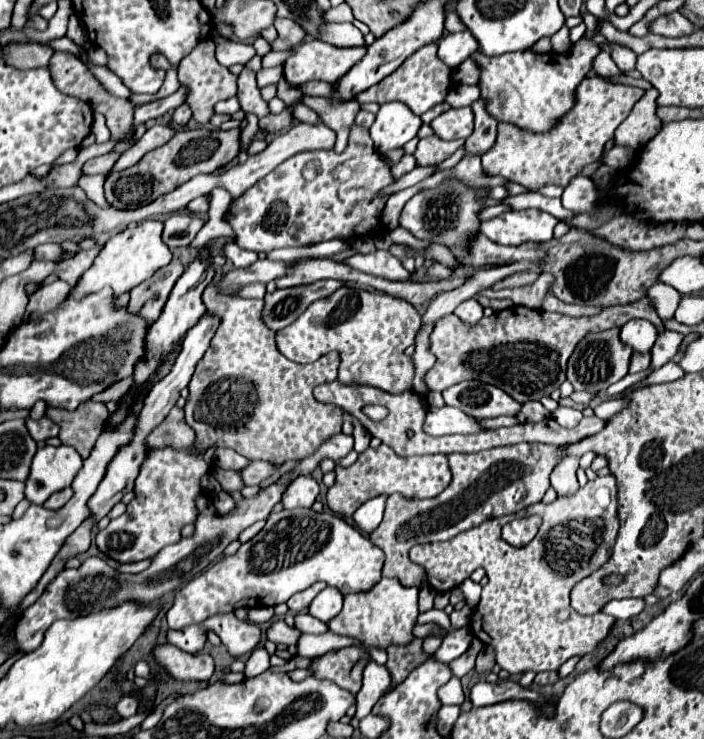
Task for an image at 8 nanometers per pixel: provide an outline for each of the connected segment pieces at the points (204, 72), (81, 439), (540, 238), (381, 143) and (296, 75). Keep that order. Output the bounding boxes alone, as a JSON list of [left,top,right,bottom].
[[178,40,238,124],[46,400,110,458],[482,210,558,246],[370,102,422,154],[284,42,366,86]]

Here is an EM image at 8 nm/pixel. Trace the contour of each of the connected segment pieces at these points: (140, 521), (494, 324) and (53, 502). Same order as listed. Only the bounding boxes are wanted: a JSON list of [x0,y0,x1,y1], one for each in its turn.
[[96,446,208,564],[424,298,664,404],[44,488,72,510]]

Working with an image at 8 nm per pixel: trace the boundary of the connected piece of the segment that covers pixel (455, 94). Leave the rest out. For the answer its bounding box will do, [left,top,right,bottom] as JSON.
[446,86,480,108]

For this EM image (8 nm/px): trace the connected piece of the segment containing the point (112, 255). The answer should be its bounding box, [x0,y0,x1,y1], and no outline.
[72,220,172,298]

